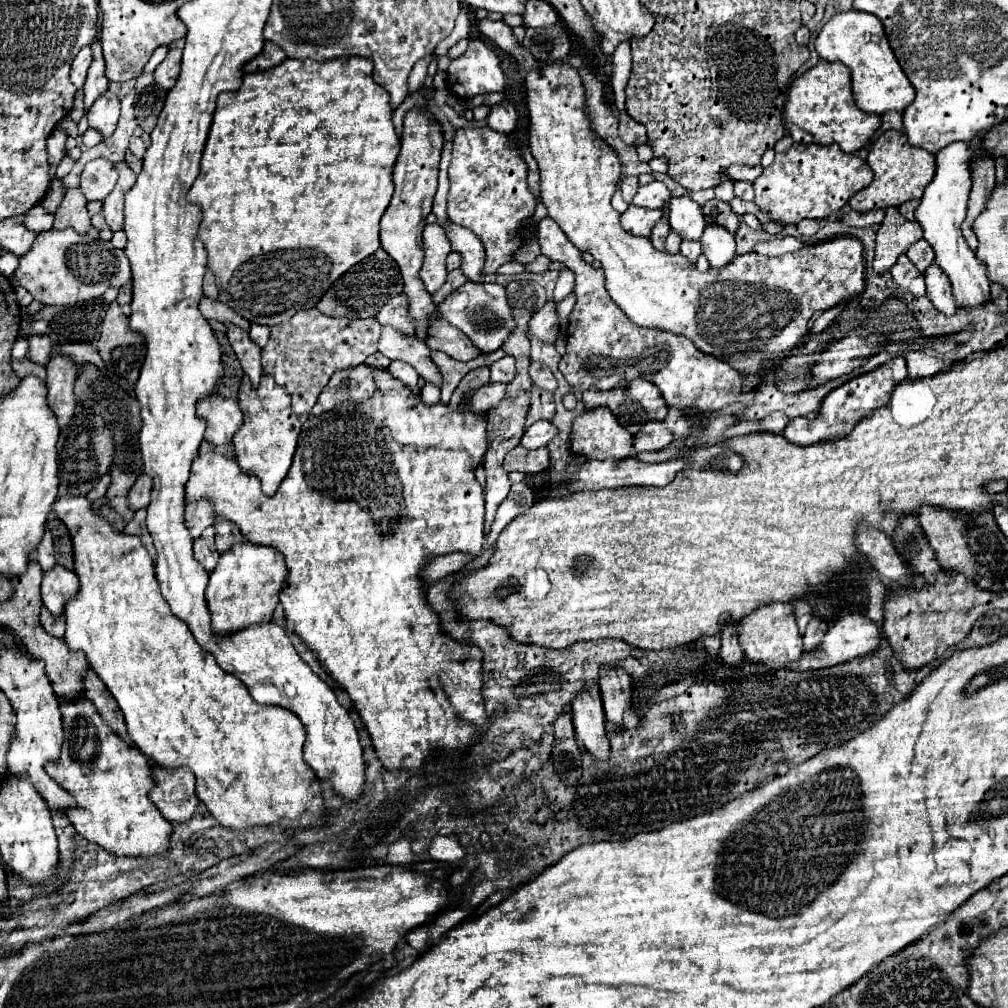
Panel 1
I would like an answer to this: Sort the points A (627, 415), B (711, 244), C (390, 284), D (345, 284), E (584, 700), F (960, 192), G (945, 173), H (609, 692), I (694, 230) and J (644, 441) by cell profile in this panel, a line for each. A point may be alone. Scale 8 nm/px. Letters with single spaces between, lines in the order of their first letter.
A
B
C D
E
F G
H
I
J

